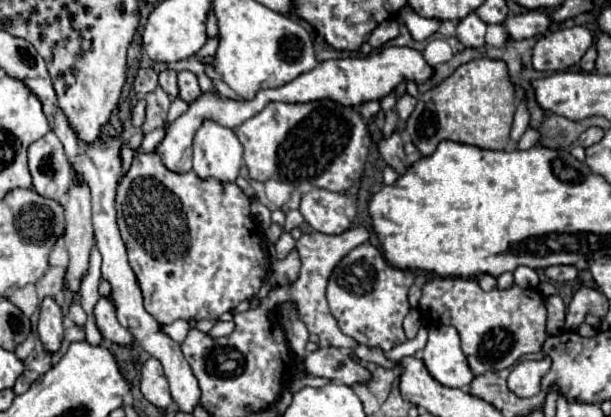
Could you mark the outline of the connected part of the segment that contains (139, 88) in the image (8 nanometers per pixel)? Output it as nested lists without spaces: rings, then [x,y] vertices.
[[[149,66],[149,68],[139,68],[133,86],[135,86],[135,92],[137,92],[137,94],[147,94],[147,92],[151,92],[151,90],[157,86],[157,72],[153,70],[153,66]]]

